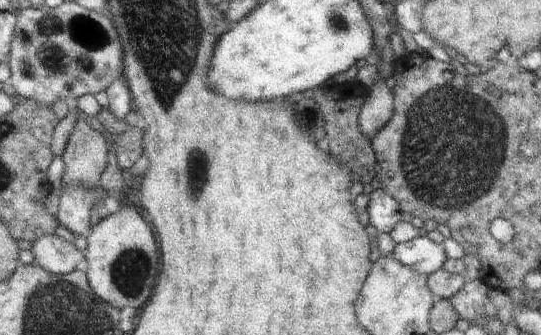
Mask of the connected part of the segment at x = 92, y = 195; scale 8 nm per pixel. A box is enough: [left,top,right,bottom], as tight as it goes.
[57,185,107,237]

